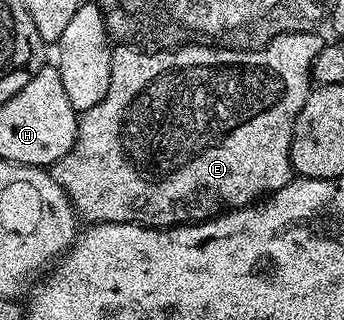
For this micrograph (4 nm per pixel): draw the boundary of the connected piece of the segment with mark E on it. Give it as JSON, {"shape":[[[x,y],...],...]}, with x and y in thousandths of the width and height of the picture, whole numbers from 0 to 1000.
{"shape":[[[843,97],[826,109],[802,109],[785,134],[765,147],[750,147],[730,159],[680,159],[663,147],[640,141],[541,141],[512,153],[483,153],[477,159],[445,159],[436,166],[422,153],[340,153],[331,156],[323,178],[323,266],[311,278],[311,291],[299,303],[299,316],[288,316],[288,328],[265,328],[265,341],[233,350],[224,375],[224,425],[218,428],[218,453],[183,491],[172,491],[172,503],[157,509],[148,525],[154,563],[189,594],[189,613],[209,634],[215,659],[238,688],[273,697],[398,697],[410,709],[509,709],[541,697],[570,697],[622,681],[651,663],[674,659],[695,647],[721,647],[738,628],[756,625],[762,616],[779,616],[794,600],[823,591],[823,578],[834,578],[840,563],[855,556],[858,538],[852,506],[840,488],[846,466],[846,428],[852,425],[852,394],[858,391],[858,366],[869,353],[869,341],[881,341],[881,328],[892,316],[904,281],[904,228],[907,203],[927,172],[939,144],[939,122],[922,113],[910,97]]]}

